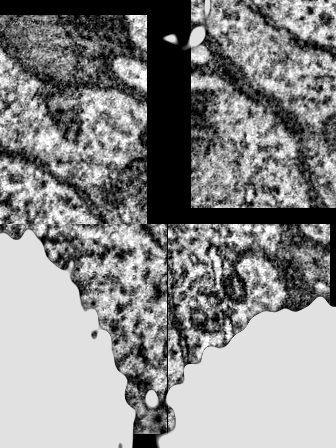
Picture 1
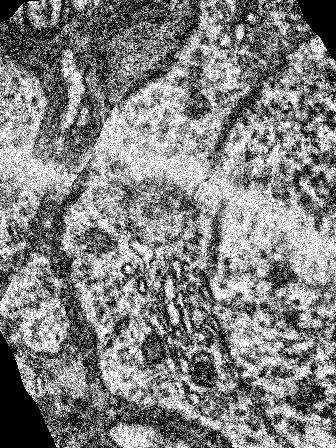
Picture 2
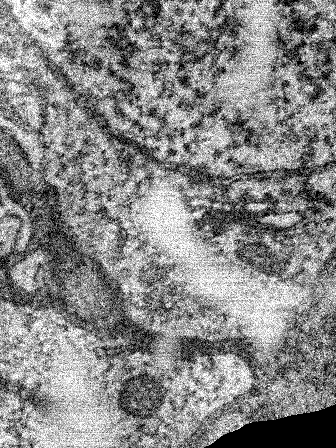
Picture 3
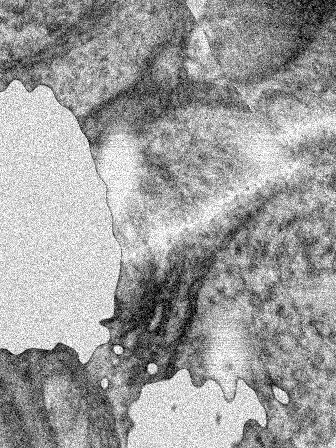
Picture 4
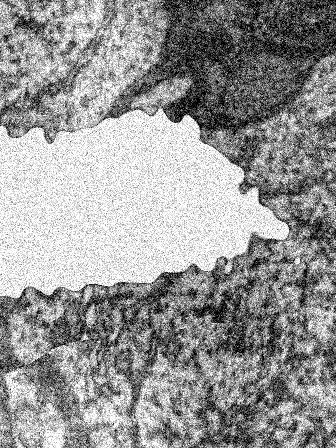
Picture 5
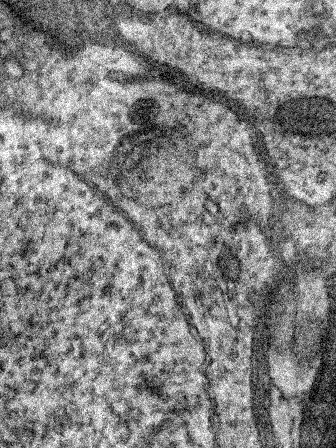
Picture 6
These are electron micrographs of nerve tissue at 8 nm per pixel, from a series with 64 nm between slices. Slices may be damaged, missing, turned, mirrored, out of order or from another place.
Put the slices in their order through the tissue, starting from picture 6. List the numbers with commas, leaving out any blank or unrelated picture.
6, 1, 5, 2, 4, 3

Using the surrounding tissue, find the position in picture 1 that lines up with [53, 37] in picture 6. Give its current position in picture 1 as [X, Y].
[45, 75]

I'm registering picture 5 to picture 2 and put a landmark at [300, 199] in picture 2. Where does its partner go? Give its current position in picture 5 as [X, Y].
[278, 303]

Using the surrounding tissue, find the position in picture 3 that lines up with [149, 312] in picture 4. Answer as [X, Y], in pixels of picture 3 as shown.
[245, 215]

